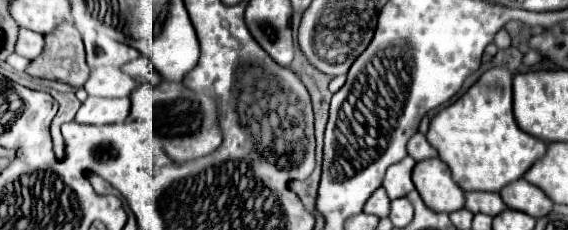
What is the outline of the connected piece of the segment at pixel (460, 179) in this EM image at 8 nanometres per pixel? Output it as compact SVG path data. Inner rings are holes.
M497 65L487 69L453 105L441 109L429 123L427 141L437 149L439 159L445 161L451 169L453 181L463 191L501 191L507 183L517 181L525 171L547 151L547 143L521 131L513 119L513 93L511 93L513 75L507 67Z

